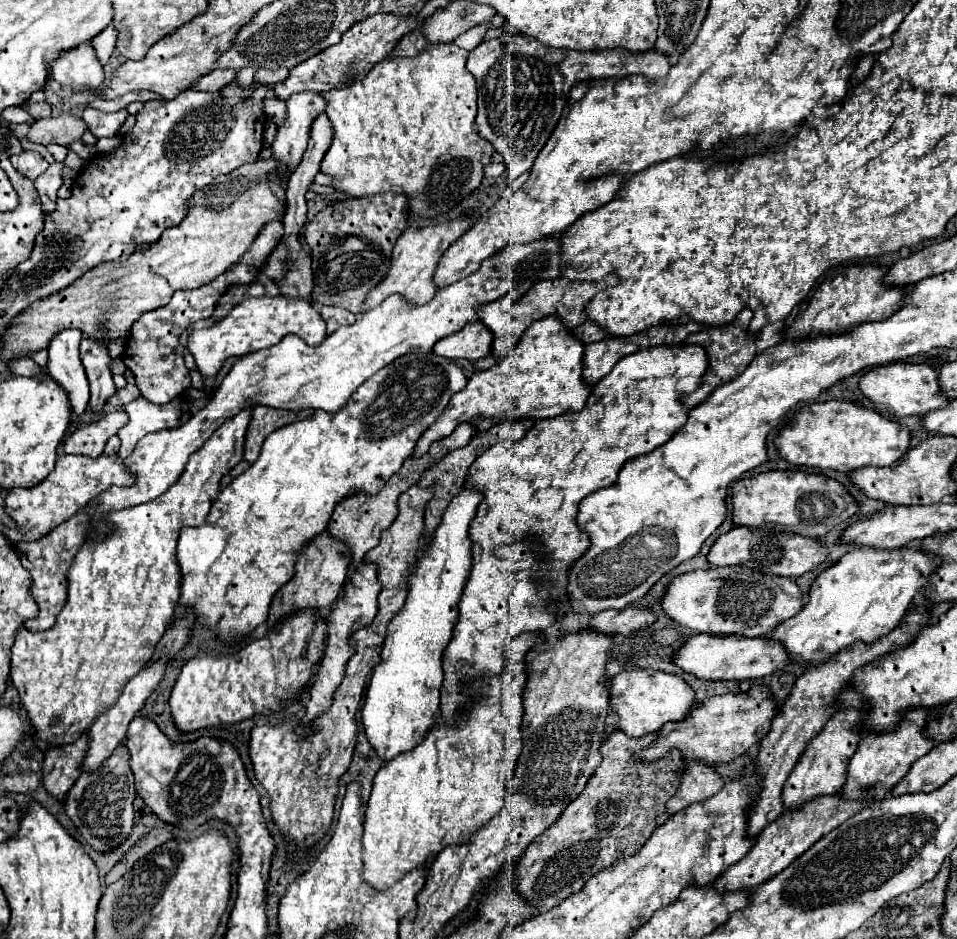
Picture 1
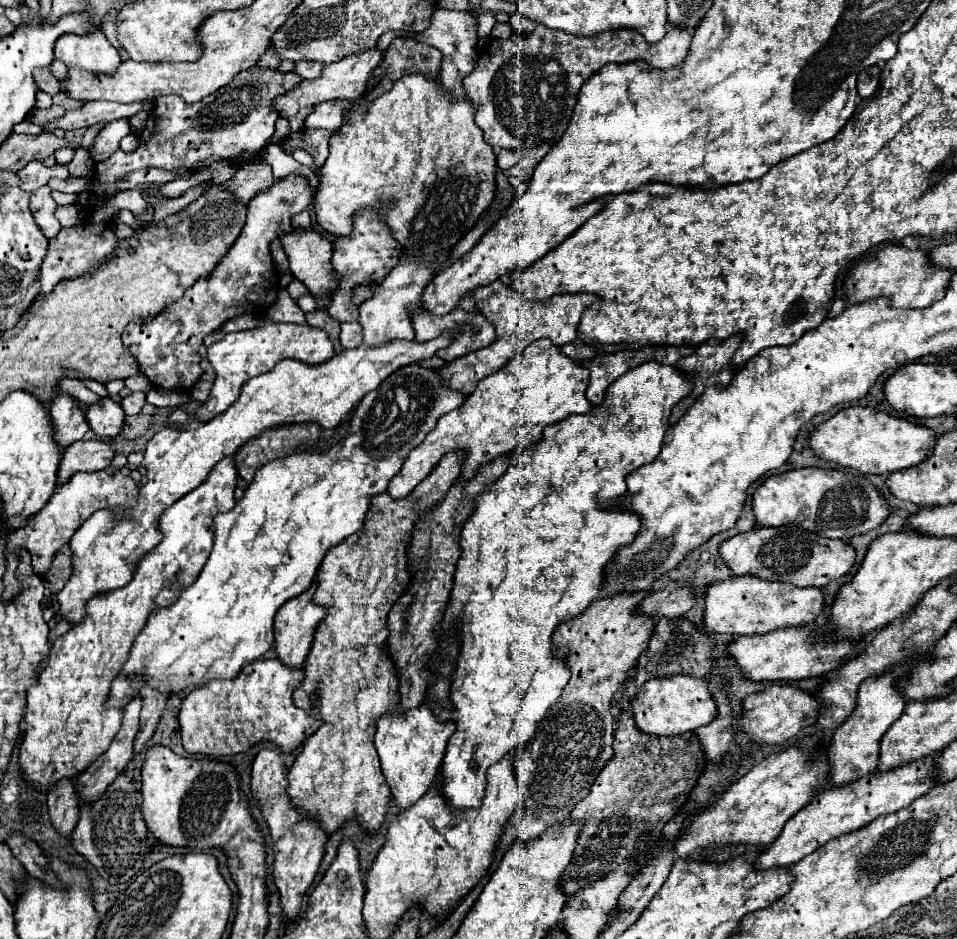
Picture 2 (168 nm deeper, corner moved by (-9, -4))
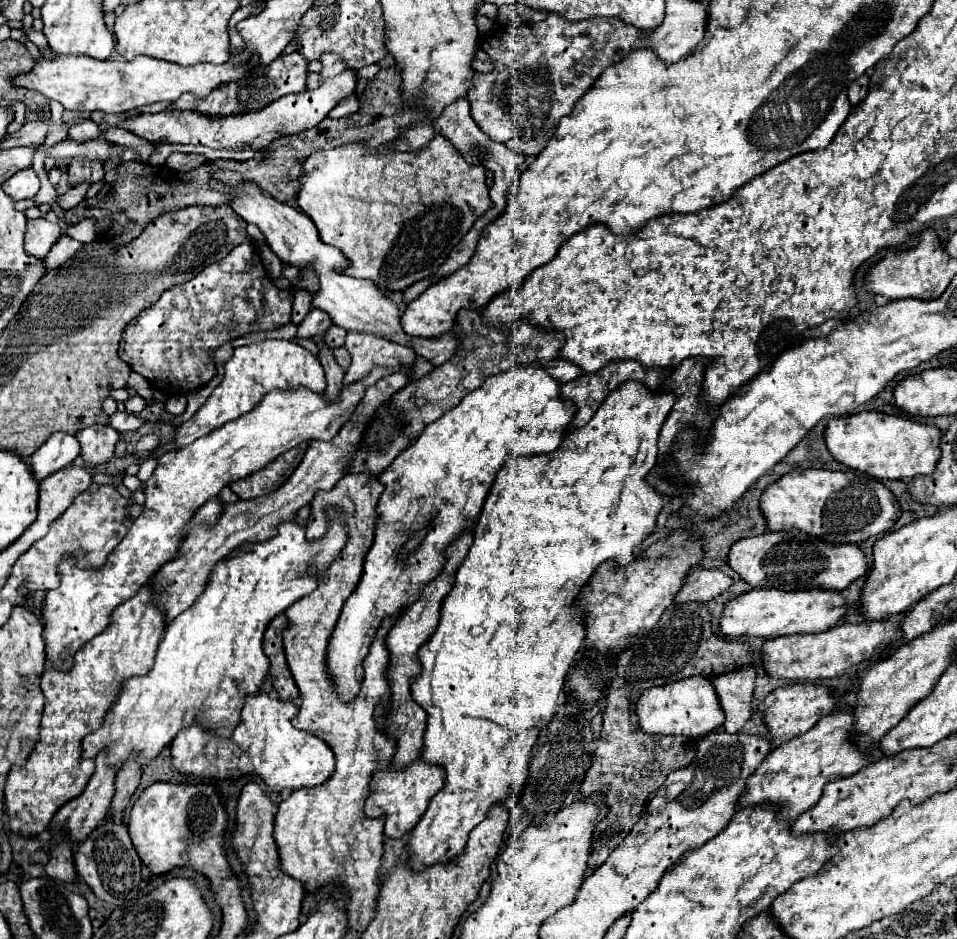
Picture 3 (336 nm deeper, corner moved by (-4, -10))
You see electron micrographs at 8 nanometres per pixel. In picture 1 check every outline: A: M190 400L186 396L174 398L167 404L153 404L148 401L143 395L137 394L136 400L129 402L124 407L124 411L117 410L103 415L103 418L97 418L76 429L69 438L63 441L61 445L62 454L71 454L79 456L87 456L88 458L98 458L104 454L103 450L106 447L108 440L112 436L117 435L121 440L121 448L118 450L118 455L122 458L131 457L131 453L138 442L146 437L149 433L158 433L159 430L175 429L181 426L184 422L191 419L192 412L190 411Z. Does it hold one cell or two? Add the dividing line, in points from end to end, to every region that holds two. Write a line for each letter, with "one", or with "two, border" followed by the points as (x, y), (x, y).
A: two, border (125, 411), (128, 419), (116, 434)

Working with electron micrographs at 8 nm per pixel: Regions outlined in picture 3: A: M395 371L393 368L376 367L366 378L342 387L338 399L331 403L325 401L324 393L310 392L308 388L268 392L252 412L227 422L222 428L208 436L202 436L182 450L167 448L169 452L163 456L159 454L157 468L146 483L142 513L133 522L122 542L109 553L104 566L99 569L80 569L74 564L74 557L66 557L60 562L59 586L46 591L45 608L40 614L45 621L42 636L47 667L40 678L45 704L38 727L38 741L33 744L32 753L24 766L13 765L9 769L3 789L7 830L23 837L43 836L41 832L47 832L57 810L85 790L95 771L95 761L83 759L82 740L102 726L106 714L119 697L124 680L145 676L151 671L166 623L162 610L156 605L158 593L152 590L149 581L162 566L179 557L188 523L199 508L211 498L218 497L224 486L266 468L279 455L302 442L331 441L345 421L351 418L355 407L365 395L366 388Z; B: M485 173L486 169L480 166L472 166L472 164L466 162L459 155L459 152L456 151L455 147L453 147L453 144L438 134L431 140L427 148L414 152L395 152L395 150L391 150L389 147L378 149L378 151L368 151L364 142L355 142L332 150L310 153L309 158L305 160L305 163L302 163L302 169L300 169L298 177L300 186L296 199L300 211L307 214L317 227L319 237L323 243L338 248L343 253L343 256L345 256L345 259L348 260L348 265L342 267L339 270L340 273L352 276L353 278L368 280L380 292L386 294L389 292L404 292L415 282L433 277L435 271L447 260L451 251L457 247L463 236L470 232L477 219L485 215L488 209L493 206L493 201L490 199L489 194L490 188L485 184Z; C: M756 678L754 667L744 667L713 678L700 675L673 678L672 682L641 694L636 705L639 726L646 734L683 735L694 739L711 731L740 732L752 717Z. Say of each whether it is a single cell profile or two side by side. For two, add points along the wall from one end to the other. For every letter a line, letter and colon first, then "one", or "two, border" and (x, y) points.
A: two, border (148, 584), (112, 612), (106, 628), (74, 655), (67, 671), (47, 664)
B: one
C: two, border (712, 678), (712, 685), (719, 705), (724, 712), (723, 722), (716, 730)

